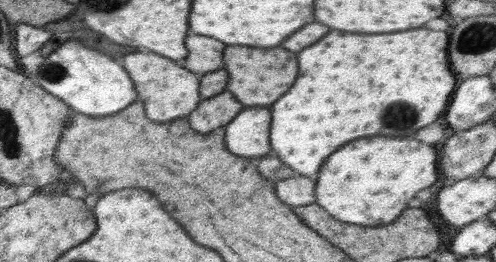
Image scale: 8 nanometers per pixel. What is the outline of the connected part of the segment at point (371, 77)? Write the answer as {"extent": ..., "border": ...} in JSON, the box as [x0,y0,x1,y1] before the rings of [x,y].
{"extent":[270,28,456,176],"border":[[[428,28],[396,34],[342,34],[332,30],[322,40],[302,50],[298,54],[298,64],[298,80],[278,102],[272,104],[270,142],[276,152],[273,156],[280,156],[284,164],[302,176],[316,174],[330,154],[356,138],[412,136],[440,118],[456,88],[456,78],[448,66],[448,34]]]}

